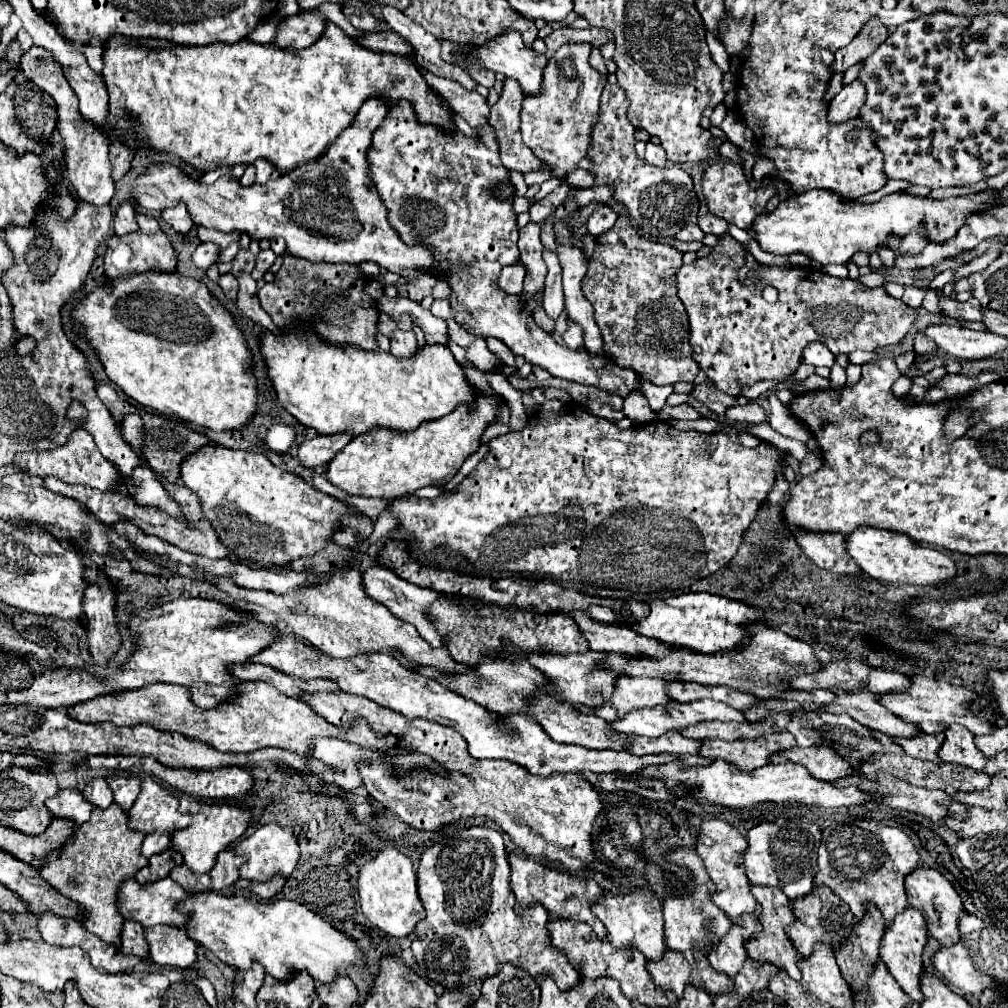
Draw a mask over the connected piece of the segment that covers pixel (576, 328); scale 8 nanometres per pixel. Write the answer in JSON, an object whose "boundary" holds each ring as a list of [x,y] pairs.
{"boundary":[[[567,322],[567,332],[563,334],[563,340],[567,344],[567,348],[573,350],[581,350],[583,348],[583,328],[577,322]]]}

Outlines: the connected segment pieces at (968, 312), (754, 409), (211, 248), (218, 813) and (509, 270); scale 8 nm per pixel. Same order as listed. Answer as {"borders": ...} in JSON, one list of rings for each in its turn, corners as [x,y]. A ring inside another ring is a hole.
{"borders":[[[[939,298],[941,310],[945,316],[953,318],[953,320],[979,320],[981,316],[981,304],[977,300],[969,300],[969,302],[957,302],[953,298]]],[[[749,402],[745,406],[733,406],[727,410],[725,418],[729,422],[747,422],[747,424],[761,424],[765,420],[765,412],[757,402]]],[[[203,242],[203,244],[199,244],[197,250],[193,252],[193,262],[195,262],[195,266],[207,270],[213,262],[217,262],[219,254],[221,254],[219,244],[215,244],[215,242]]],[[[203,804],[201,810],[193,814],[193,822],[187,828],[173,832],[173,848],[183,854],[185,864],[193,872],[203,874],[211,870],[219,850],[225,850],[233,840],[237,840],[247,830],[249,820],[251,812],[247,808],[239,808],[233,804]]],[[[518,262],[503,268],[499,276],[499,286],[505,288],[505,292],[519,292],[523,288],[523,278],[525,278],[525,268]]]]}

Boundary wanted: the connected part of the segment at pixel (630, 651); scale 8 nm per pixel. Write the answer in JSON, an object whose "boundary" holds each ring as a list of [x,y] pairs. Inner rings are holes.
{"boundary":[[[579,610],[569,612],[569,616],[575,620],[579,632],[585,636],[589,650],[595,652],[617,652],[627,656],[637,656],[637,654],[657,656],[657,652],[663,652],[663,648],[667,648],[657,640],[647,640],[647,636],[639,636],[637,632],[631,632],[631,628],[627,626],[597,624],[585,612]]]}

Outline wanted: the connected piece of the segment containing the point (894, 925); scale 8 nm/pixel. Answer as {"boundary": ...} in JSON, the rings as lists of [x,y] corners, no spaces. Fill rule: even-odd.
{"boundary":[[[905,908],[903,912],[899,912],[893,922],[889,926],[885,926],[885,934],[881,938],[881,948],[879,948],[879,956],[881,960],[887,964],[889,972],[893,974],[893,978],[897,980],[897,984],[915,1000],[921,1000],[921,992],[919,992],[919,974],[923,970],[921,964],[921,954],[927,942],[927,928],[925,928],[925,920],[923,914],[915,908]]]}

